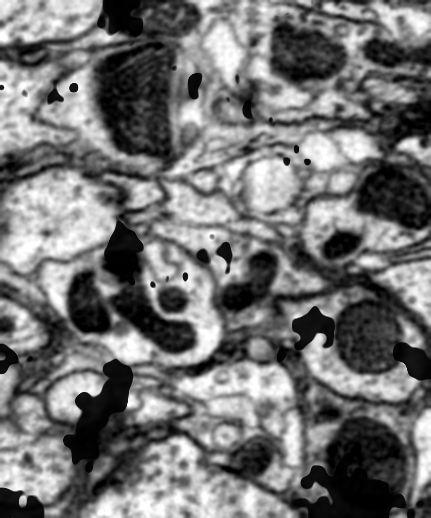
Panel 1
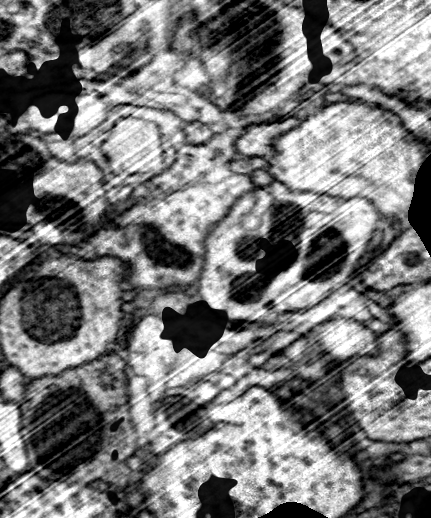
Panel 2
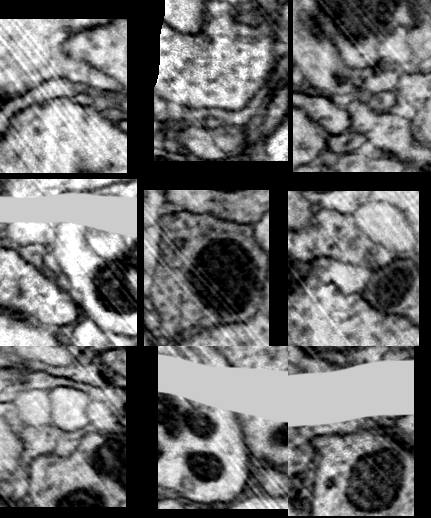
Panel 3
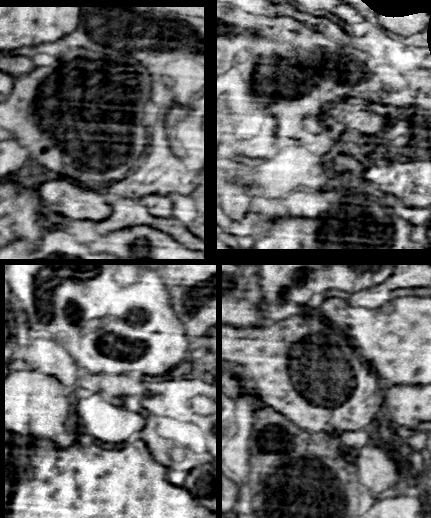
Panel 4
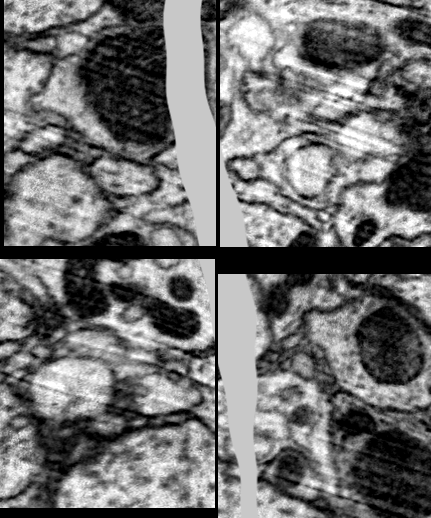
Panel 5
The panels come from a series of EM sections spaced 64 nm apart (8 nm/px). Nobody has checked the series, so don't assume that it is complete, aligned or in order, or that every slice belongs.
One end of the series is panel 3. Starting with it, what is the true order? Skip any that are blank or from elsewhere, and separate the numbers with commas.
3, 2, 1, 5, 4

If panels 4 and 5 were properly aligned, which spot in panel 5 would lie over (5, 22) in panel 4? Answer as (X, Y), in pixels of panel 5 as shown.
(32, 8)

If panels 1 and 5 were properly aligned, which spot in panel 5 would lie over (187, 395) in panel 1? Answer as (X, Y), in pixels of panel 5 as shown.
(195, 381)

